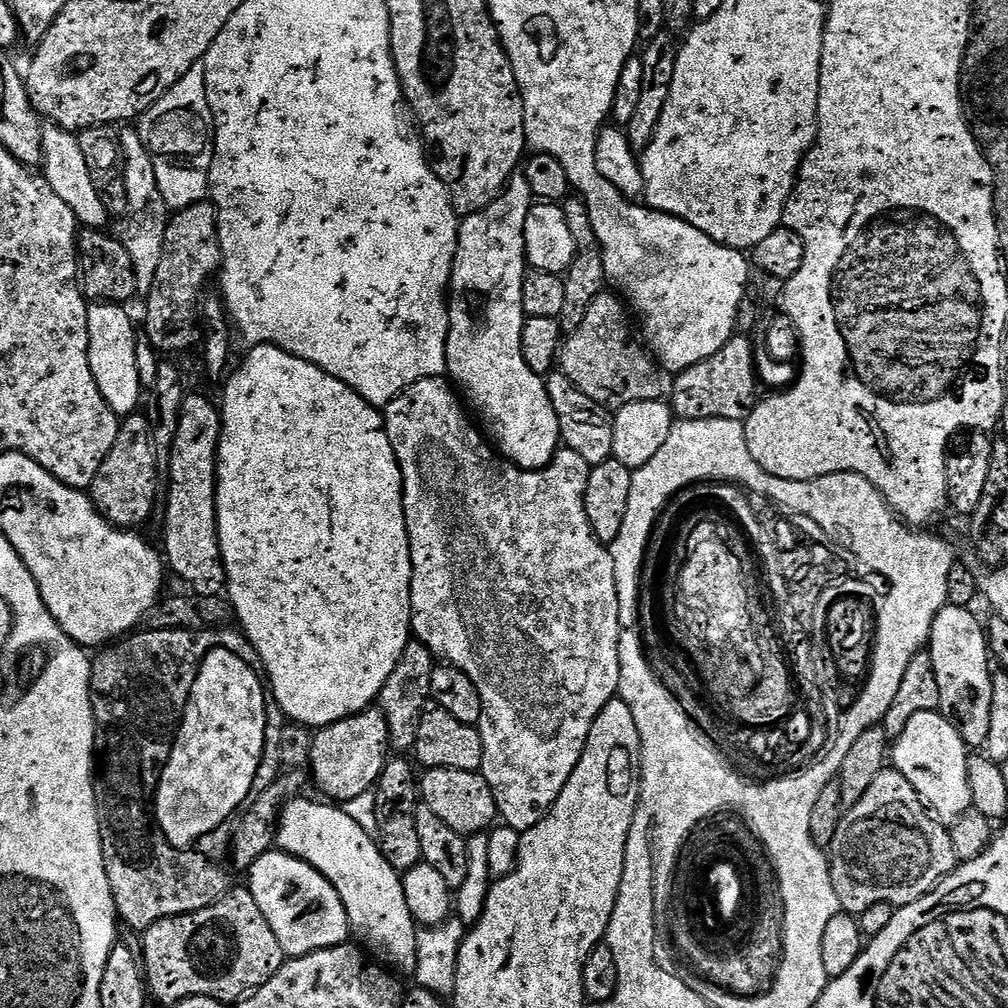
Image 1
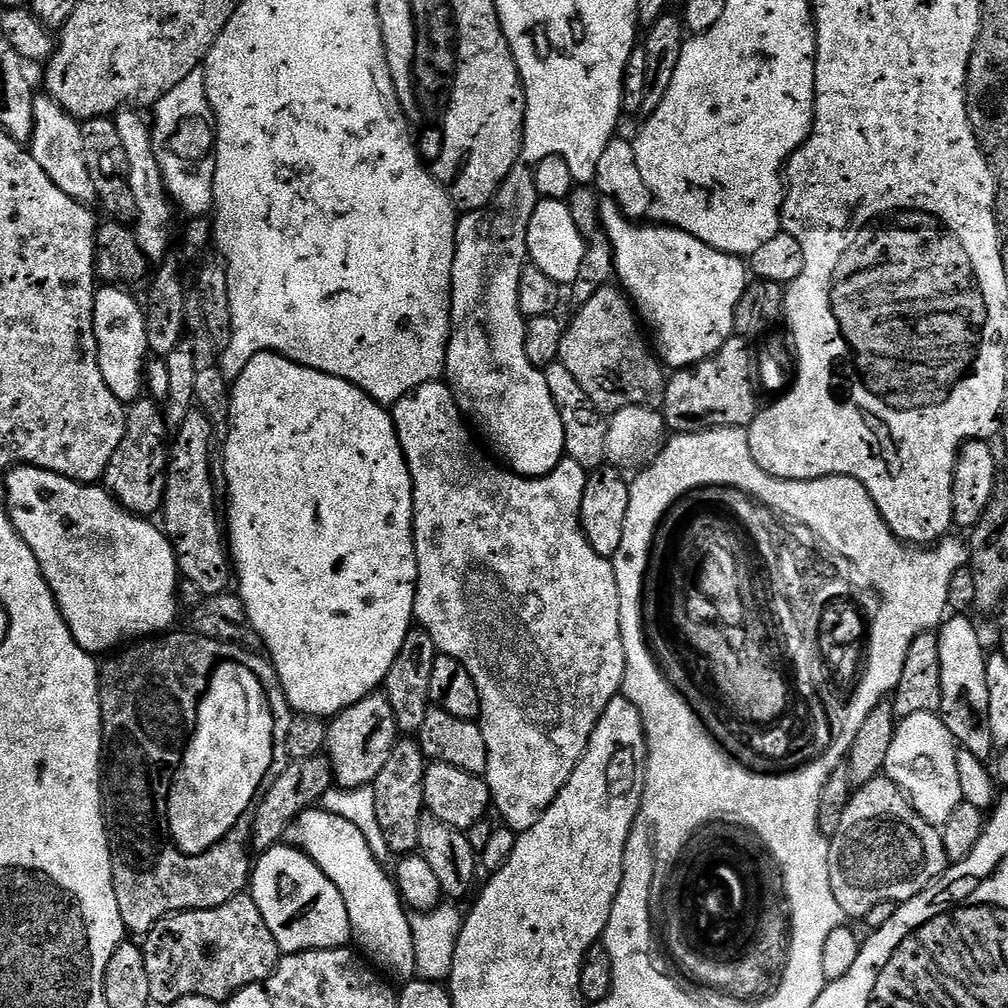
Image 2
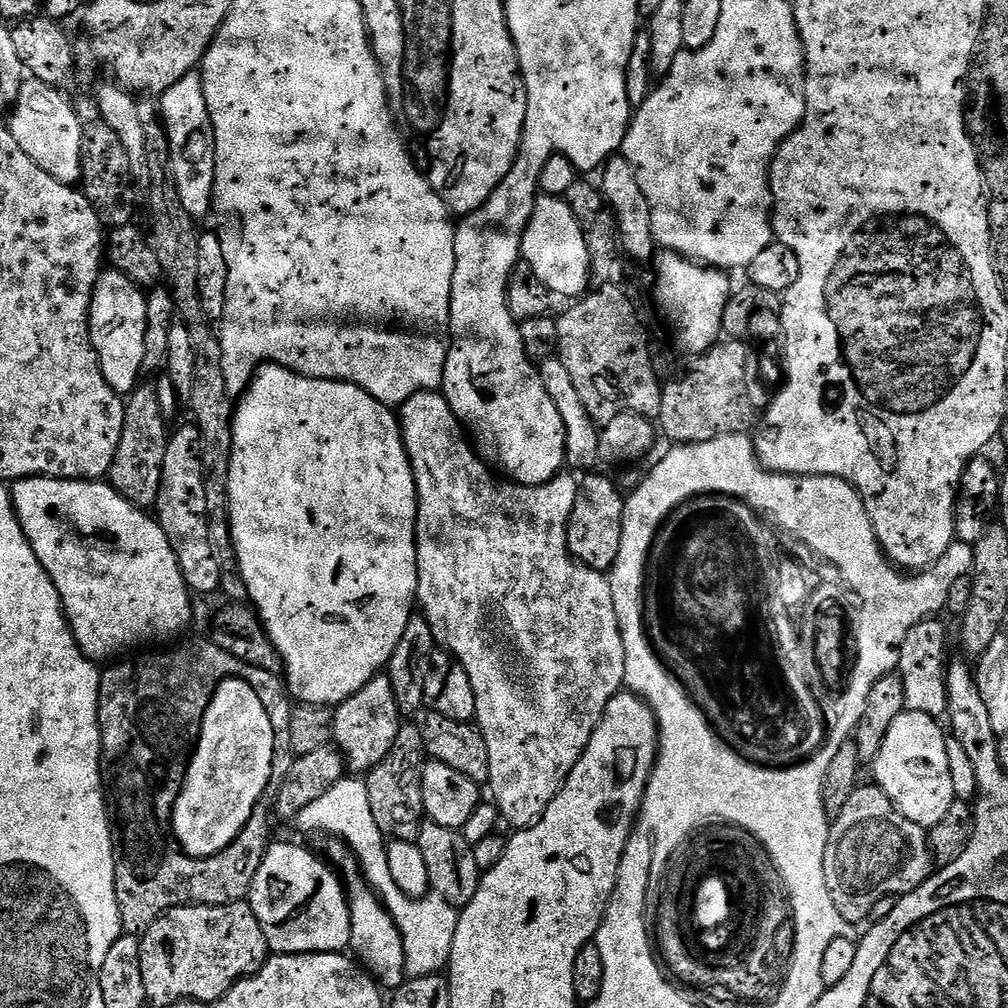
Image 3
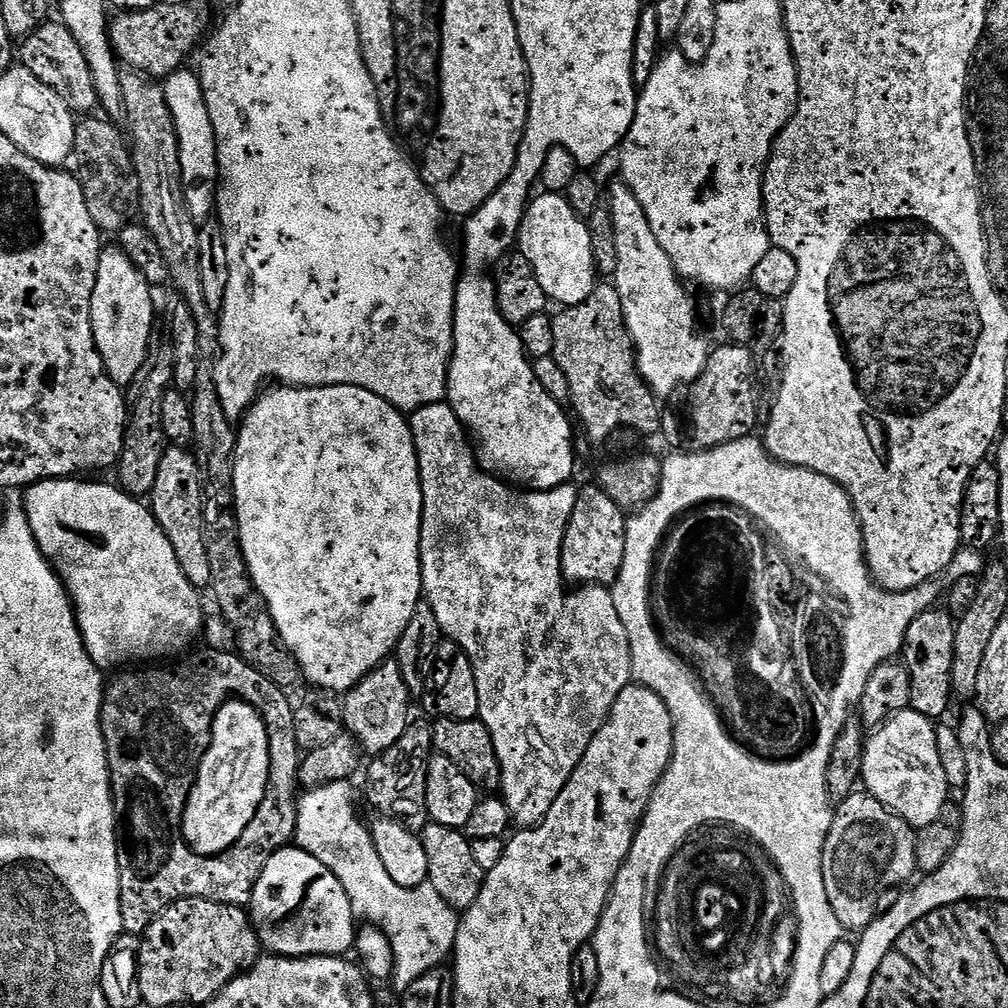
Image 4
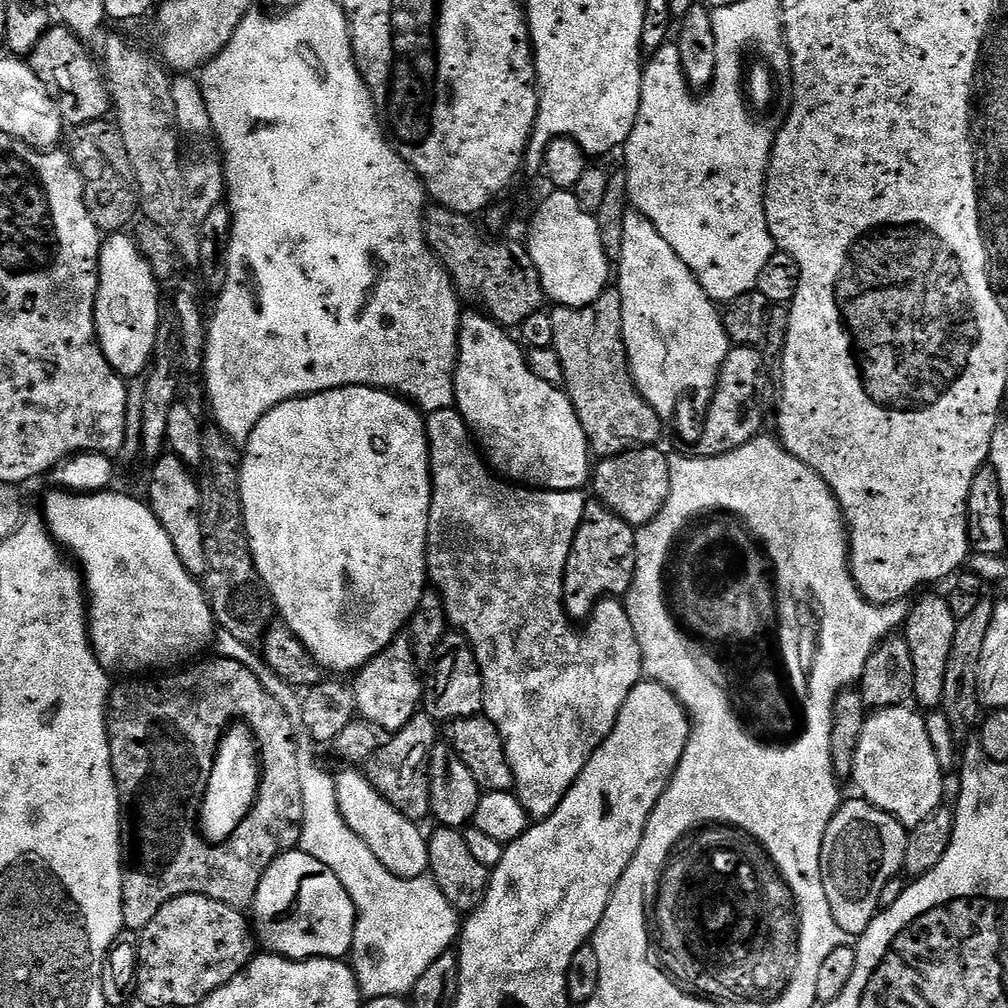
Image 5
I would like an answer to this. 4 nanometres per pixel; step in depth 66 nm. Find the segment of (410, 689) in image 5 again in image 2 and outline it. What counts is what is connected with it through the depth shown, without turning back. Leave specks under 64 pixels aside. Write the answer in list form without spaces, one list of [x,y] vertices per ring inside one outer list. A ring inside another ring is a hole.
[[[377,690],[371,696],[362,698],[354,706],[342,710],[338,715],[331,717],[328,724],[328,742],[326,745],[326,759],[328,767],[332,769],[332,779],[335,787],[340,790],[349,788],[366,788],[376,781],[378,774],[382,771],[382,766],[386,766],[386,761],[392,756],[392,747],[396,745],[398,739],[398,729],[394,710],[390,710],[390,702],[383,691]]]

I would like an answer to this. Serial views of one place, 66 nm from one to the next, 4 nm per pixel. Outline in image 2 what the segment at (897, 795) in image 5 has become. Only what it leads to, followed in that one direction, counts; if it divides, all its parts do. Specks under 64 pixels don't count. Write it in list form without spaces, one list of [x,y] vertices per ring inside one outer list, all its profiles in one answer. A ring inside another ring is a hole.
[[[919,712],[903,717],[896,725],[894,742],[886,754],[884,772],[889,780],[900,787],[914,810],[933,826],[943,826],[962,803],[962,785],[958,783],[956,740],[946,730],[936,712]]]

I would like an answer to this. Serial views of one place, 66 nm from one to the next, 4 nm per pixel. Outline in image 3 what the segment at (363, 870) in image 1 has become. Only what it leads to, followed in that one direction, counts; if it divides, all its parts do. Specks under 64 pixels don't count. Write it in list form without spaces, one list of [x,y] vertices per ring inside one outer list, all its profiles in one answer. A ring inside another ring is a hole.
[[[357,878],[352,888],[347,889],[350,914],[350,952],[366,969],[369,976],[384,990],[395,990],[404,985],[408,976],[406,970],[406,950],[402,946],[402,934],[396,919],[388,913],[384,901],[368,887],[363,879]]]

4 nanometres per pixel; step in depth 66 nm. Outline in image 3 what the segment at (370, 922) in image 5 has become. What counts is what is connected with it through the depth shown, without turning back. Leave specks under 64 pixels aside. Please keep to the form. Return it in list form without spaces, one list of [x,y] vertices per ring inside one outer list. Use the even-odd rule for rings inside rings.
[[[363,779],[340,780],[330,790],[326,790],[322,798],[310,802],[310,806],[300,812],[294,821],[295,827],[300,827],[304,832],[325,832],[328,836],[336,836],[332,838],[343,842],[350,849],[351,855],[353,852],[360,859],[360,868],[364,871],[363,879],[384,901],[388,913],[396,919],[396,925],[402,934],[402,946],[406,950],[406,970],[409,977],[443,973],[448,967],[450,950],[454,946],[454,930],[458,926],[459,911],[452,908],[450,902],[446,902],[441,896],[429,894],[417,898],[398,890],[388,869],[386,837],[378,830],[378,822],[374,822],[367,795],[368,785]]]

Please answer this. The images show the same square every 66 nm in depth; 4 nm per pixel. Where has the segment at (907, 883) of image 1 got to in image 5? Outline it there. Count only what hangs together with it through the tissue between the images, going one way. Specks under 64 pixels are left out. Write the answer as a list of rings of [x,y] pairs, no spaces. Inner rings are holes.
[[[845,799],[834,814],[824,835],[820,861],[822,862],[822,886],[826,886],[826,899],[830,902],[830,910],[834,913],[834,922],[838,922],[838,926],[842,926],[846,934],[858,938],[868,929],[877,912],[881,911],[879,894],[882,893],[886,882],[899,877],[904,872],[909,829],[905,828],[900,821],[895,820],[888,812],[874,807],[869,800],[855,799]]]

